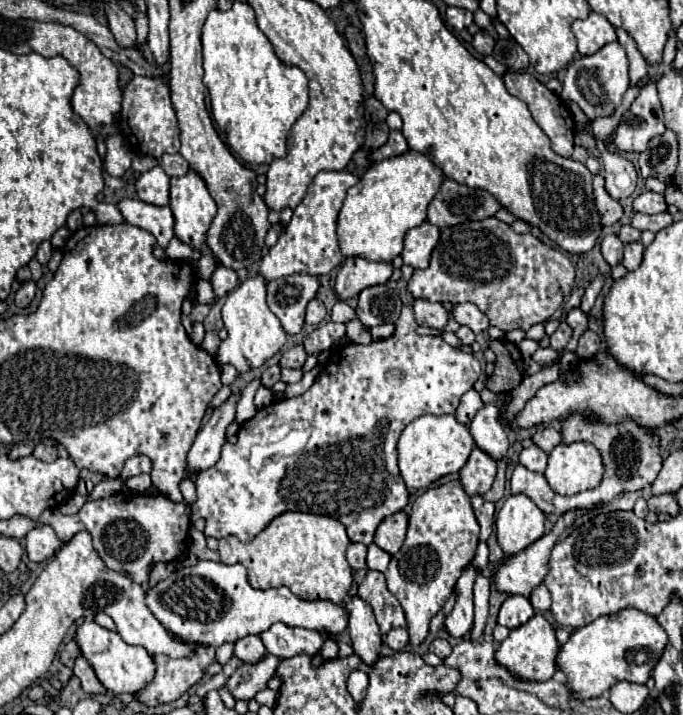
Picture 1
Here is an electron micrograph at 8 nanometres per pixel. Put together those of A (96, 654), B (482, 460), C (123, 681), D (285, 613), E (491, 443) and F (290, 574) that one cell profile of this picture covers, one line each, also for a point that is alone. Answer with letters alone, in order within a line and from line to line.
A C
B
D
E
F

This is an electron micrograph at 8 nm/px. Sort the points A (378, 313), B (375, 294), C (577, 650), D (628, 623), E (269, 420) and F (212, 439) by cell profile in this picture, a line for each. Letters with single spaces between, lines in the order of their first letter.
A B
C D
E
F

